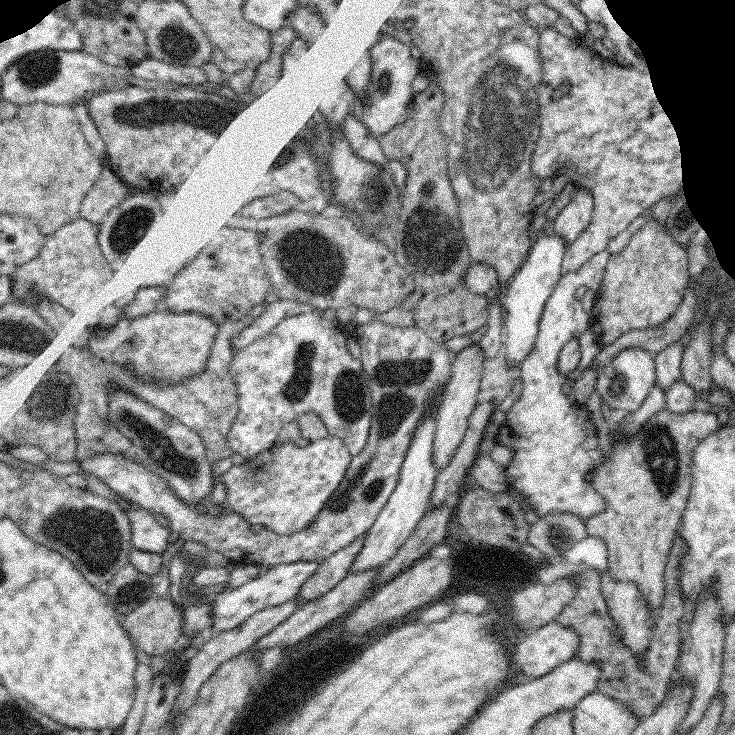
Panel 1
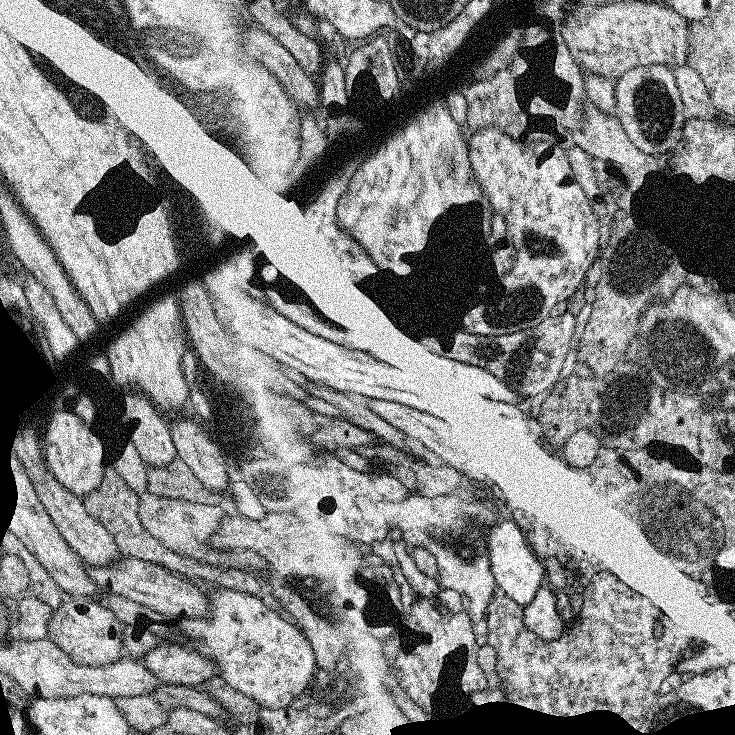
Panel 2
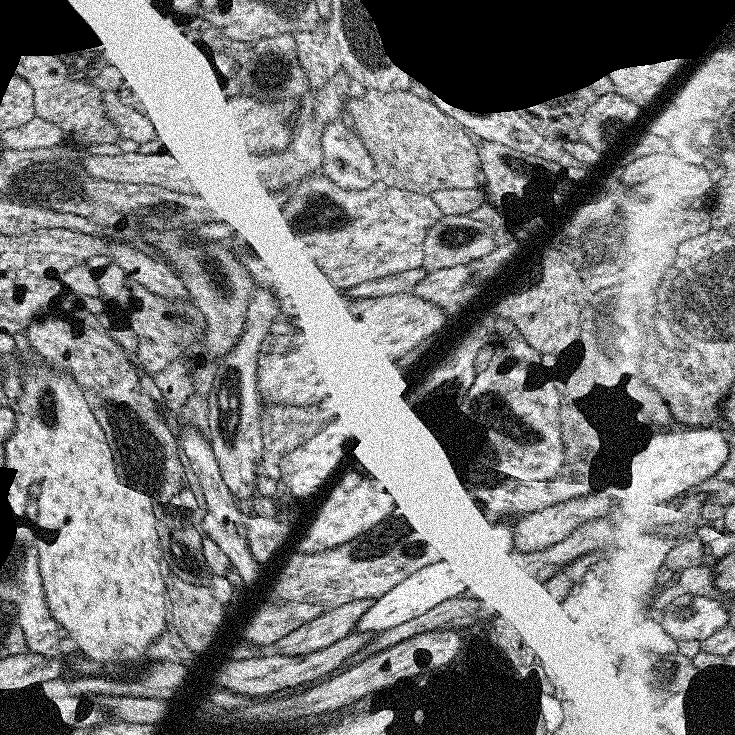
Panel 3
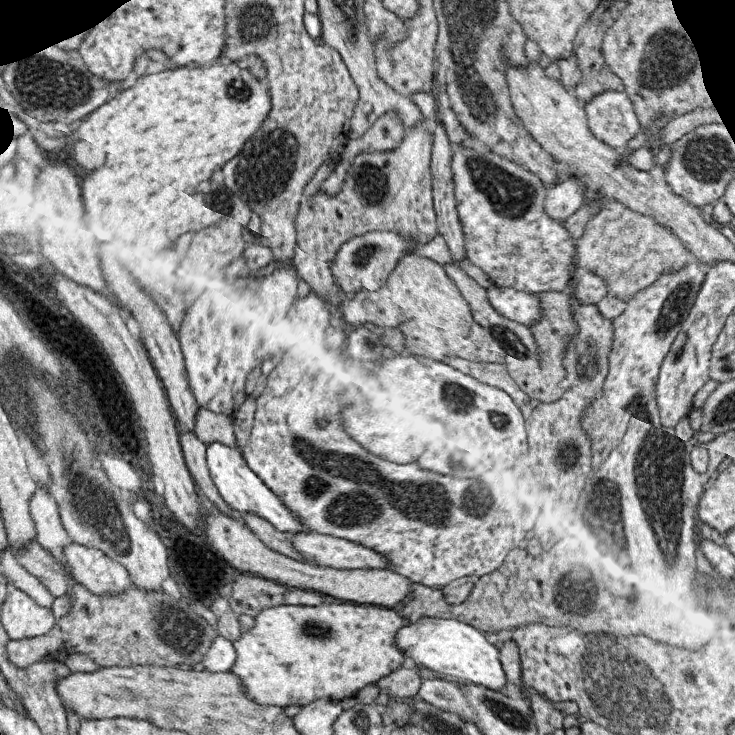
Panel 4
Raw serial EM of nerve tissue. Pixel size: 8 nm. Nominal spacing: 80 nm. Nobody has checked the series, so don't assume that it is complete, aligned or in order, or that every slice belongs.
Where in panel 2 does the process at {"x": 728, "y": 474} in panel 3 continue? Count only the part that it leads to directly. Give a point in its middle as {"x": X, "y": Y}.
{"x": 540, "y": 616}

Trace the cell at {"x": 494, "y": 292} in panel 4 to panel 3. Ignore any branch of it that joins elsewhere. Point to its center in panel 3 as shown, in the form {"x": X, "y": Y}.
{"x": 456, "y": 240}

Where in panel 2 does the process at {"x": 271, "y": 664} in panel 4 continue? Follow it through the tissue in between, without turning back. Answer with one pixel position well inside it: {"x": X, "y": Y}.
{"x": 363, "y": 505}

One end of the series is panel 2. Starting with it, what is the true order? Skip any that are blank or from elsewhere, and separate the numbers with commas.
2, 1, 3, 4

